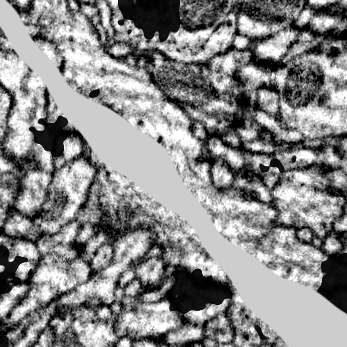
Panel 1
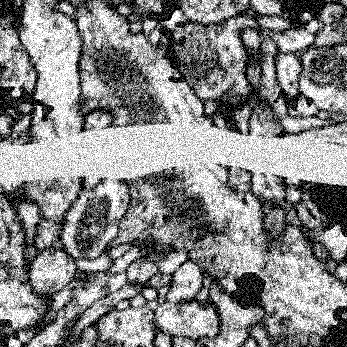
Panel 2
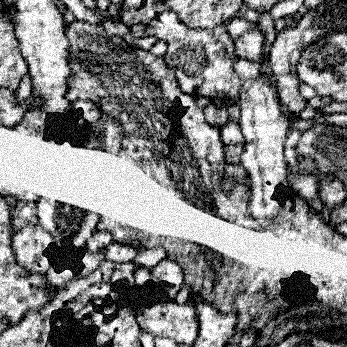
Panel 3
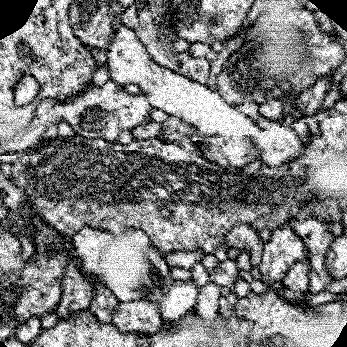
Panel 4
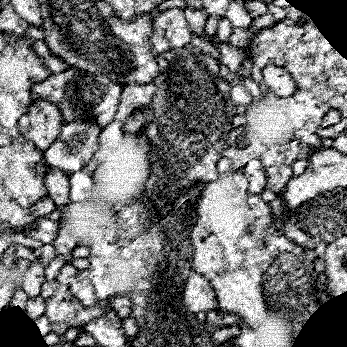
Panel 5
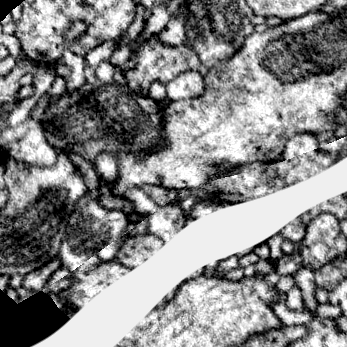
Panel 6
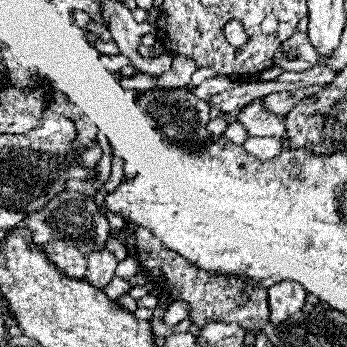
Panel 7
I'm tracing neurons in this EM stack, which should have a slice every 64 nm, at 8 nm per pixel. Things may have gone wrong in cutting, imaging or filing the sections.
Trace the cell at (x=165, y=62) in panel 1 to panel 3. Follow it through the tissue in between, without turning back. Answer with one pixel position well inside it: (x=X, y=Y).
(x=206, y=62)

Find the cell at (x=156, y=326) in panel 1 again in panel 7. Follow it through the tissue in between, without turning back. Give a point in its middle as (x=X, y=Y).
(x=223, y=343)

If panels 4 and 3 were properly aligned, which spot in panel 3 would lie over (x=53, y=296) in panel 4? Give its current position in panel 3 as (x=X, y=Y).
(x=11, y=123)

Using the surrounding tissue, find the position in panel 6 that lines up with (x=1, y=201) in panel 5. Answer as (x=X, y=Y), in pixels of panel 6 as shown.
(x=228, y=320)

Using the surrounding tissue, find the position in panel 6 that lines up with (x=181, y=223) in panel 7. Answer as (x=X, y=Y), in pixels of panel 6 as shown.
(x=176, y=167)

